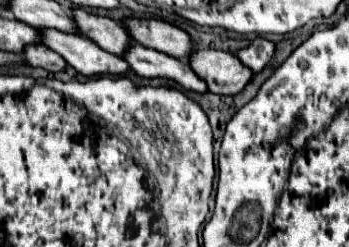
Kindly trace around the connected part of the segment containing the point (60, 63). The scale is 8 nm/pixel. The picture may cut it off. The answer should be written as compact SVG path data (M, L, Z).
M40 44L38 48L26 48L24 58L30 66L38 66L38 68L46 68L50 72L60 72L66 68L66 60L62 56L58 56L58 52L50 50L48 46Z

